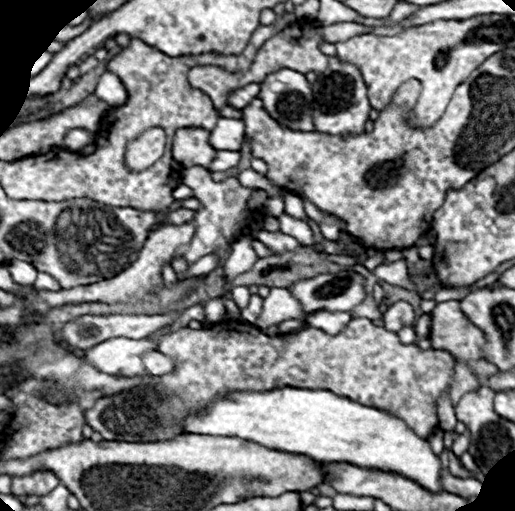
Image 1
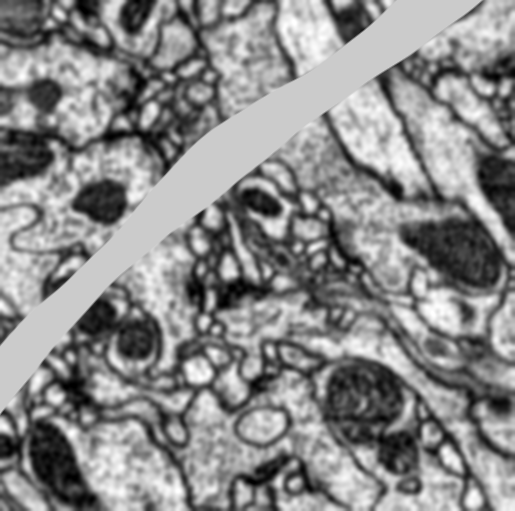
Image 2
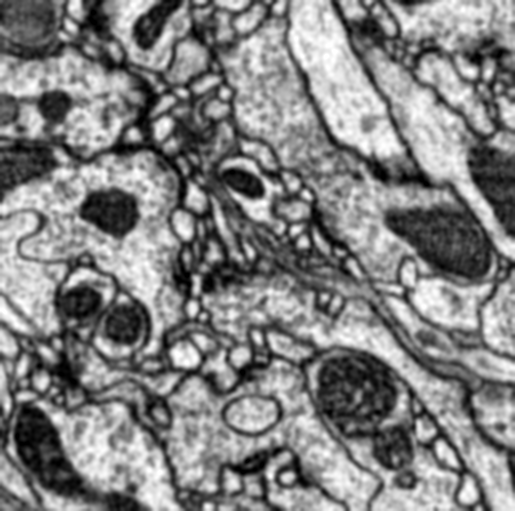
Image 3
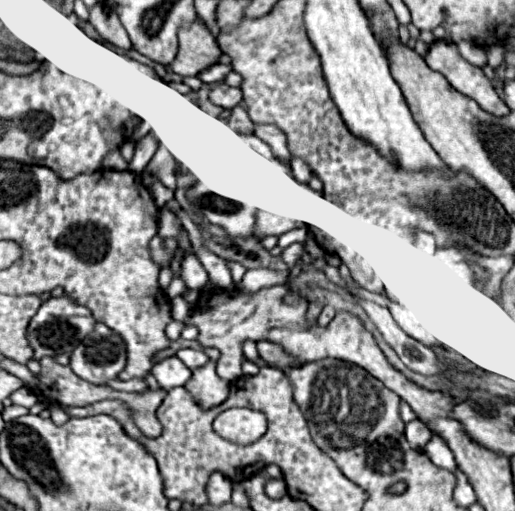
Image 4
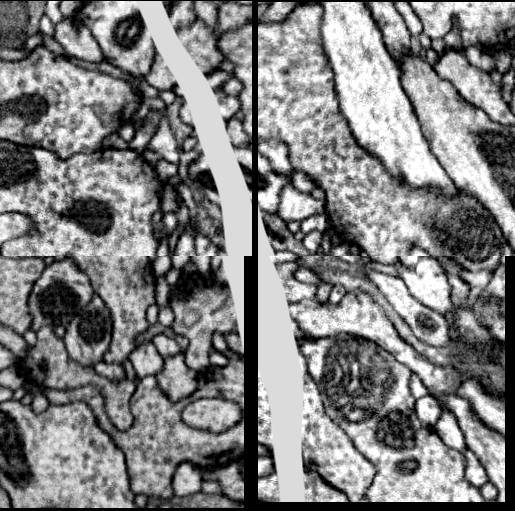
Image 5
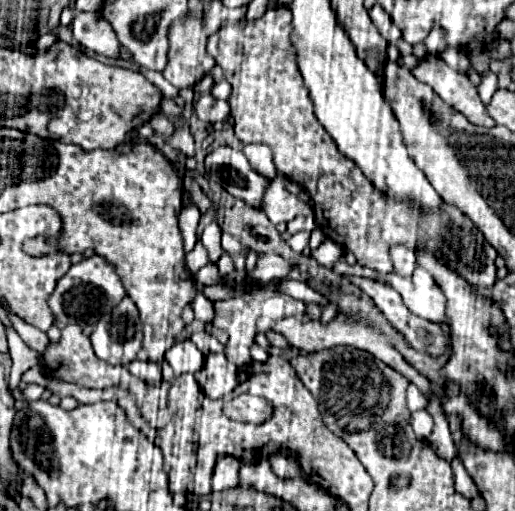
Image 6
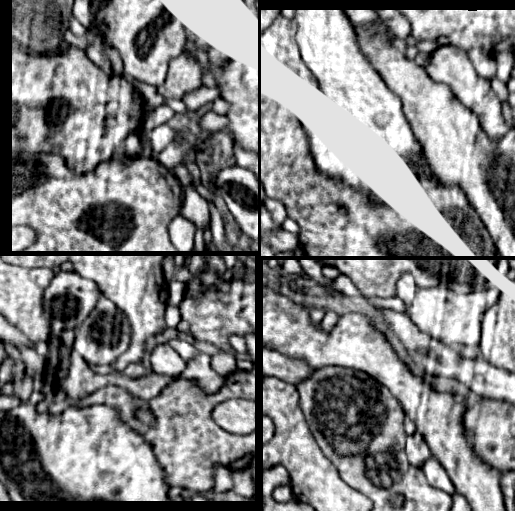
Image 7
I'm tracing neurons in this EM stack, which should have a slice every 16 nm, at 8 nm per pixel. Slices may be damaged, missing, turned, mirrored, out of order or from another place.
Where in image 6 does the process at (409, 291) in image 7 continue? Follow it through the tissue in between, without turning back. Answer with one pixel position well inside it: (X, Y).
(404, 261)

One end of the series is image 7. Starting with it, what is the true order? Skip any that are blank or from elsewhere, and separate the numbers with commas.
7, 3, 2, 4, 5, 1, 6

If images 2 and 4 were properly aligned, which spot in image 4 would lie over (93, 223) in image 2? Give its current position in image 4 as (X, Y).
(75, 264)

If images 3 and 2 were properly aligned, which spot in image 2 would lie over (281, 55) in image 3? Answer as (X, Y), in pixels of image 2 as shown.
(268, 41)

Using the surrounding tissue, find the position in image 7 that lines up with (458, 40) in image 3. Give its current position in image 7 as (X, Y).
(474, 35)

